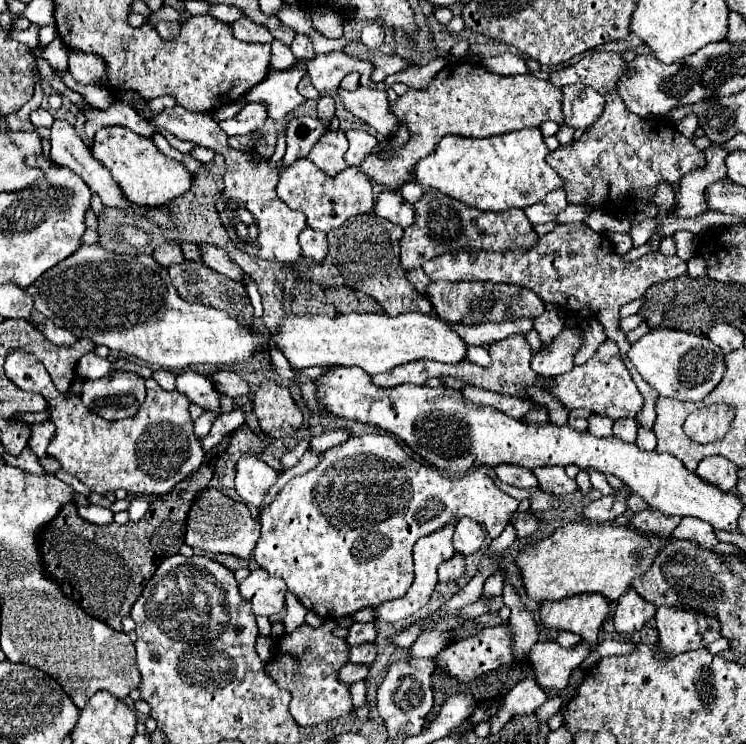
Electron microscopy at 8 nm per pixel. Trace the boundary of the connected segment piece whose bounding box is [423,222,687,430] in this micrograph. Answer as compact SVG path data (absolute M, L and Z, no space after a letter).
M583 222L561 224L553 232L539 236L539 242L529 250L507 250L507 252L487 252L487 250L459 250L459 252L445 252L441 256L431 258L423 264L425 274L437 282L499 282L499 284L515 284L521 288L533 290L545 304L561 306L561 310L571 314L595 316L603 328L607 340L619 346L619 356L627 370L633 376L639 392L643 394L645 402L641 412L635 416L639 428L651 430L655 424L655 400L657 392L641 378L637 368L627 360L627 344L625 334L619 330L619 308L631 300L643 296L643 292L655 284L673 280L687 272L687 262L679 256L663 256L661 252L645 254L635 262L623 262L623 258L613 250L611 240L595 230L591 230Z

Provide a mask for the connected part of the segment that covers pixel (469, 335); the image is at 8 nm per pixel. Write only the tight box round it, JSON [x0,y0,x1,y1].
[451,320,533,346]

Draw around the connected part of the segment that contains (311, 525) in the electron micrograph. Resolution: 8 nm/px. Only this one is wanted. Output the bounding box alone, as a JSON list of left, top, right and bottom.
[253,436,518,618]

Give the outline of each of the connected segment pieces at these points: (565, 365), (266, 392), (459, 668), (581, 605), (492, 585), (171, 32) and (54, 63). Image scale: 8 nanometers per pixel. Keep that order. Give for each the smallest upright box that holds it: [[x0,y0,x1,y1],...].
[[531,330,583,376],[253,380,303,438],[435,624,513,682],[539,594,609,644],[483,570,504,597],[157,20,179,40],[30,38,69,70]]

